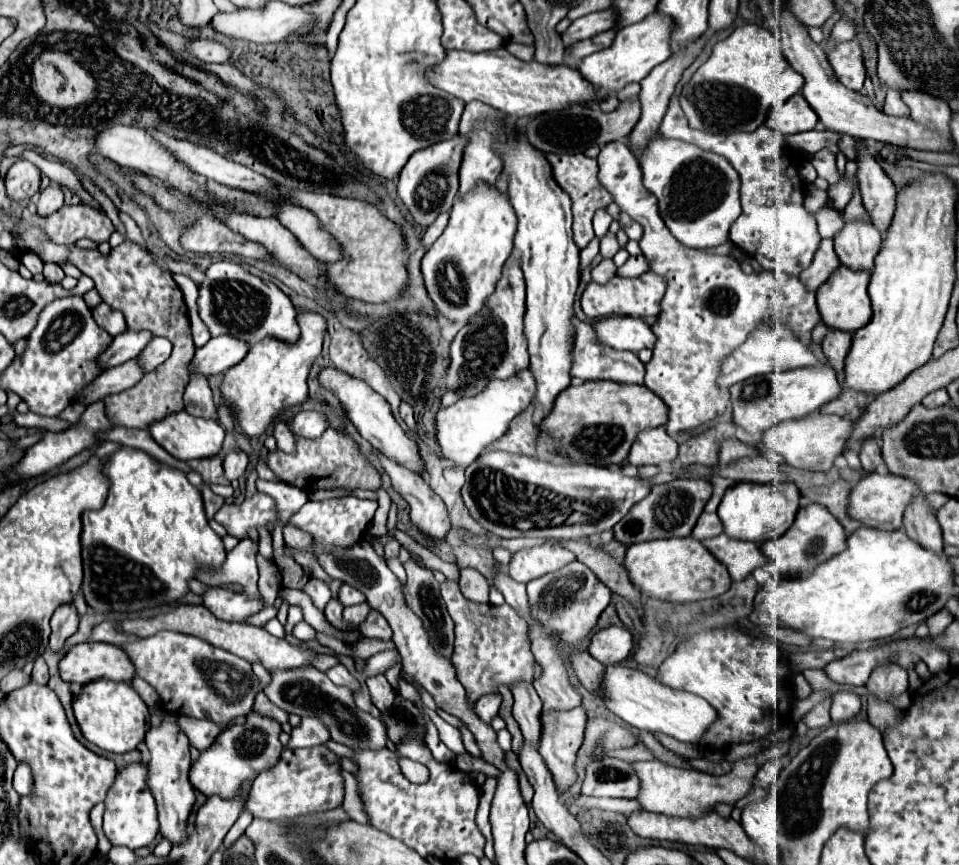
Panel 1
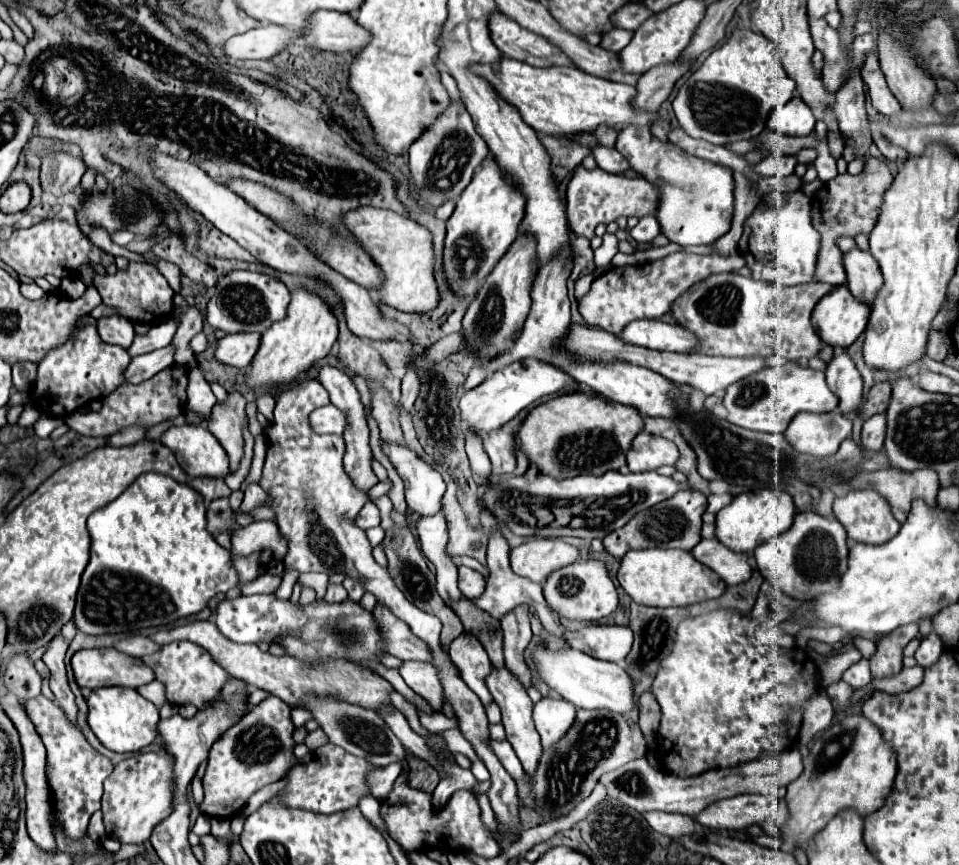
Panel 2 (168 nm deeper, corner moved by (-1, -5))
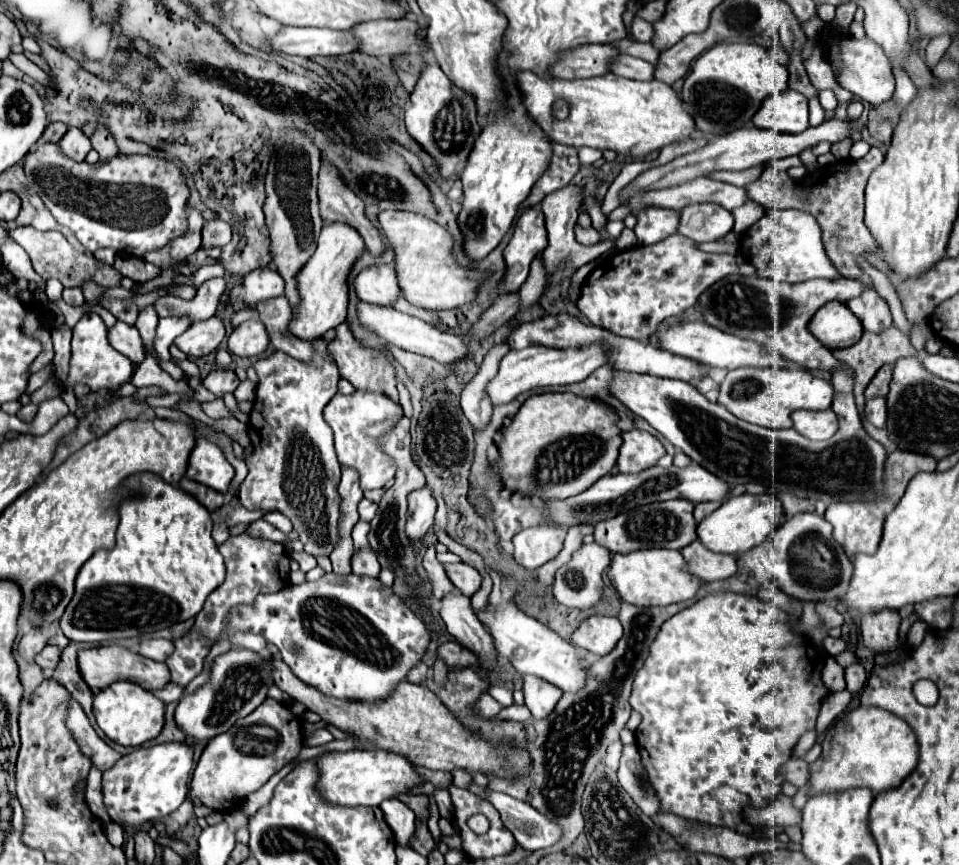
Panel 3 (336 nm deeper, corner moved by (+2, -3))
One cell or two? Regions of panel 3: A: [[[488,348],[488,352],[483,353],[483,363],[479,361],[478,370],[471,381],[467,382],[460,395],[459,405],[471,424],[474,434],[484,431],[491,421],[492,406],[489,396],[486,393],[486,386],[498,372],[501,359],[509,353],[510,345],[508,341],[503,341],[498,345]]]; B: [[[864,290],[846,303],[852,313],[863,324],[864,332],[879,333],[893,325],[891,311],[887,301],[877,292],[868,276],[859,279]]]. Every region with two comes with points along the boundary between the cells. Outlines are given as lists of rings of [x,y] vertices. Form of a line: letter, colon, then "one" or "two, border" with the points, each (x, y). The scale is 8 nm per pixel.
A: one
B: one

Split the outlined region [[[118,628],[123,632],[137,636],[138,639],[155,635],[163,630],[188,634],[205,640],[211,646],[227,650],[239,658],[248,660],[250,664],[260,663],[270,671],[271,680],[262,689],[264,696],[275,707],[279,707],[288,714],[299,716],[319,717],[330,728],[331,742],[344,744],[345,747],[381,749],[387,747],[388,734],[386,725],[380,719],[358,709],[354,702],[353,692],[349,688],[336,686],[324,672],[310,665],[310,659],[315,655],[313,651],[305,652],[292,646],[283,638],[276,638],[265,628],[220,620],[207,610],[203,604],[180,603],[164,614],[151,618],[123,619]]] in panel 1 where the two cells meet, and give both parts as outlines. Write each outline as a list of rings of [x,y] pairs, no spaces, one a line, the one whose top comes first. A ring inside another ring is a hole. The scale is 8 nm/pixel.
[[[180,603],[179,606],[169,609],[164,614],[158,614],[155,617],[136,618],[132,620],[123,619],[117,623],[118,628],[121,628],[123,632],[137,636],[138,639],[155,635],[157,632],[163,630],[196,636],[196,638],[205,640],[211,646],[222,648],[222,650],[227,650],[227,652],[231,652],[231,654],[235,654],[239,658],[248,660],[250,664],[263,664],[263,667],[268,671],[301,668],[302,666],[310,665],[310,659],[315,655],[313,651],[301,651],[300,648],[289,644],[287,640],[272,636],[265,628],[220,620],[211,611],[207,610],[203,604]]]
[[[311,665],[301,668],[276,669],[270,671],[271,680],[262,689],[264,696],[275,707],[288,714],[319,717],[330,728],[331,742],[344,744],[345,747],[381,749],[387,747],[386,725],[380,719],[358,709],[353,692],[349,688],[336,686],[324,672]]]

